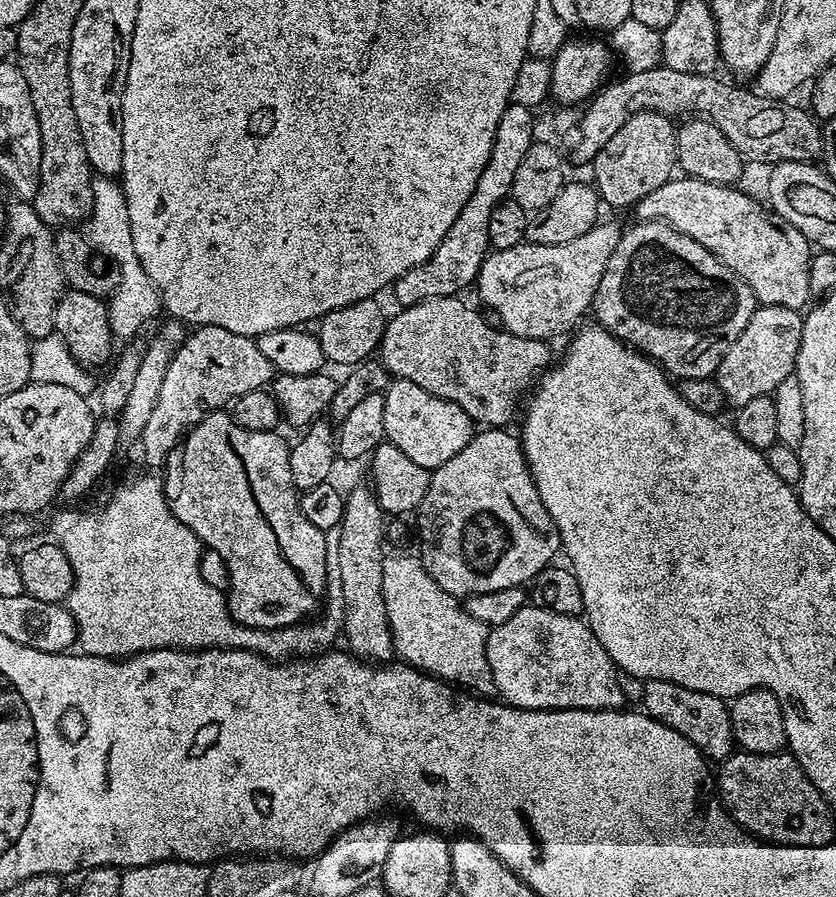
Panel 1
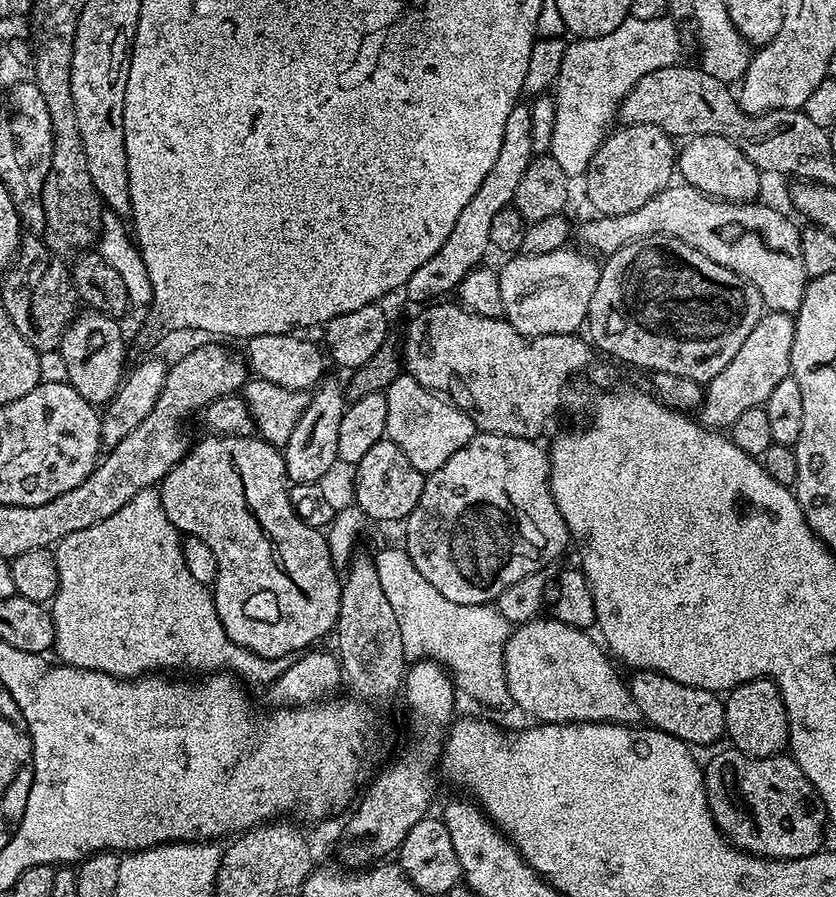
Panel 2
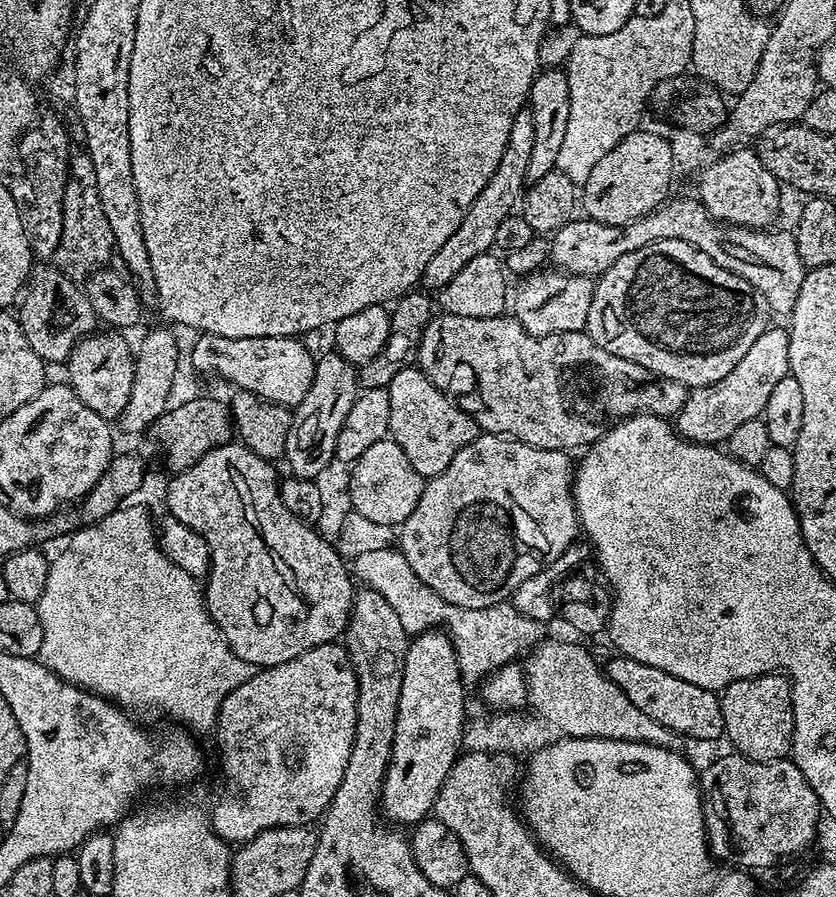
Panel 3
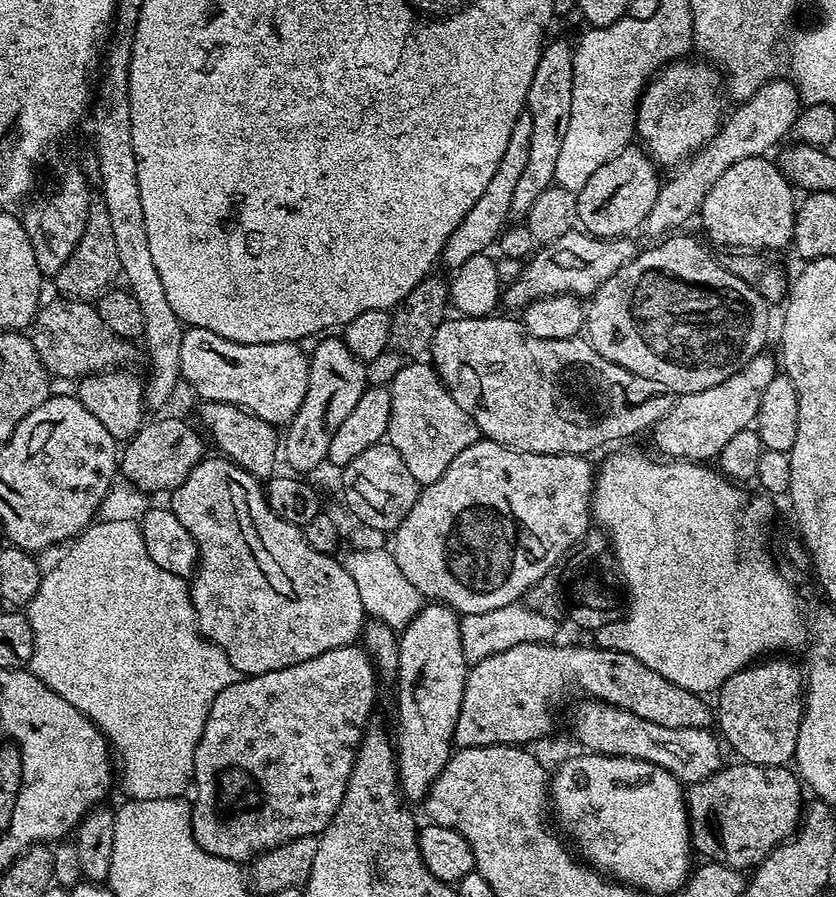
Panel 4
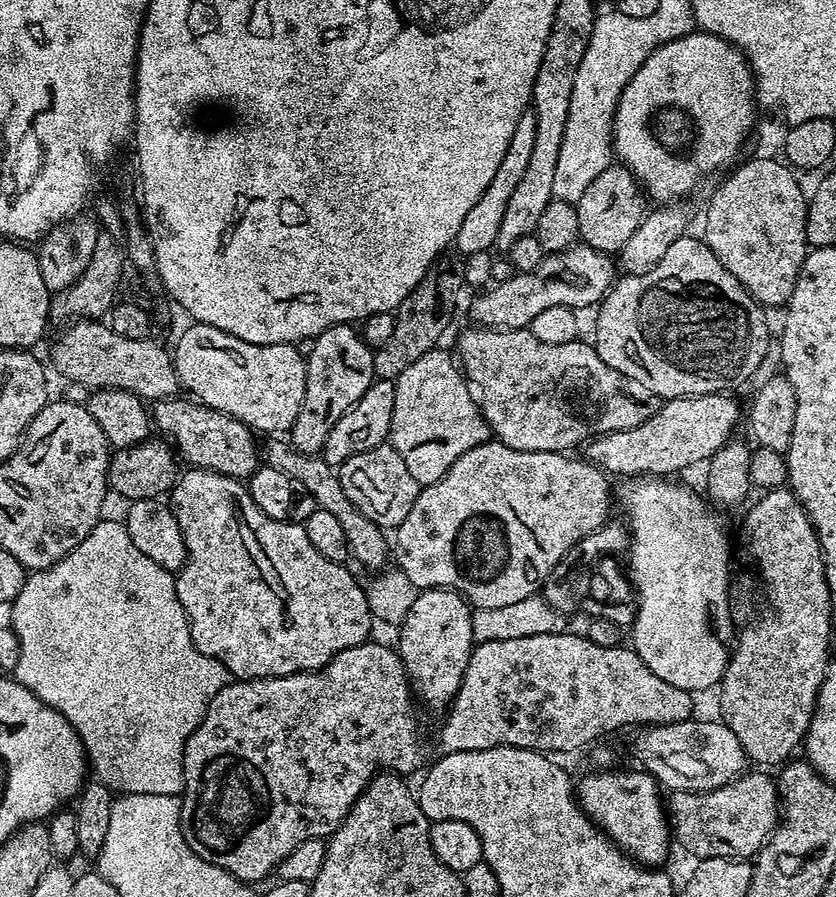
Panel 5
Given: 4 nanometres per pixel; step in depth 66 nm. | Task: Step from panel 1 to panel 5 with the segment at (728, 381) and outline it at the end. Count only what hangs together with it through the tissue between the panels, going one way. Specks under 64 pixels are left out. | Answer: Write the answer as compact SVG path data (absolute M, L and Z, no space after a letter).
M711 392L706 396L683 396L661 403L649 420L634 430L611 432L587 441L586 459L616 478L654 476L668 478L671 472L703 465L721 446L733 439L736 423L742 420L742 404L732 394Z

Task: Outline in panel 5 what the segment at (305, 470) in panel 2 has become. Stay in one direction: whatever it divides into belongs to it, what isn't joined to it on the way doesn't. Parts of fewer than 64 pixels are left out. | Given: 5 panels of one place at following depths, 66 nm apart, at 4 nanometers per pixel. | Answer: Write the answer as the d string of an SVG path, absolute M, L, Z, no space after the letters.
M333 324L316 336L313 353L305 359L306 389L302 406L294 426L289 429L289 441L303 454L317 455L324 448L325 440L334 423L366 392L375 379L373 351L353 325Z

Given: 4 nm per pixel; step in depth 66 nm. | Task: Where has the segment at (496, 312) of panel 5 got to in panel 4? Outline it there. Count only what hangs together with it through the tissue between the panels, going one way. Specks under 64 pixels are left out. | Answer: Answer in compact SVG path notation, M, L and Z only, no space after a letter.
M583 230L562 234L560 238L537 247L520 271L519 278L503 289L503 303L523 310L543 296L591 297L602 286L602 282L606 282L606 278L618 274L618 270L622 270L626 262L634 259L638 245L632 239L631 235L626 235L604 240Z

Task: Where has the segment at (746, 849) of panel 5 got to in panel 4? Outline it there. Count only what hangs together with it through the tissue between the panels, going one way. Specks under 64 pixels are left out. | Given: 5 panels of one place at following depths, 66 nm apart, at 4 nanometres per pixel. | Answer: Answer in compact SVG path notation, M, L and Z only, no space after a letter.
M735 762L729 766L722 766L710 778L706 778L702 782L691 785L687 789L686 799L688 801L688 823L692 830L692 847L697 853L700 852L709 861L717 864L725 864L727 868L738 868L741 870L755 869L756 865L763 862L778 845L783 844L785 840L792 839L796 835L798 829L802 824L802 813L806 808L806 799L804 800L805 789L802 787L802 781L791 767L781 766L775 768L774 766L758 766L757 764L745 764L743 762Z

